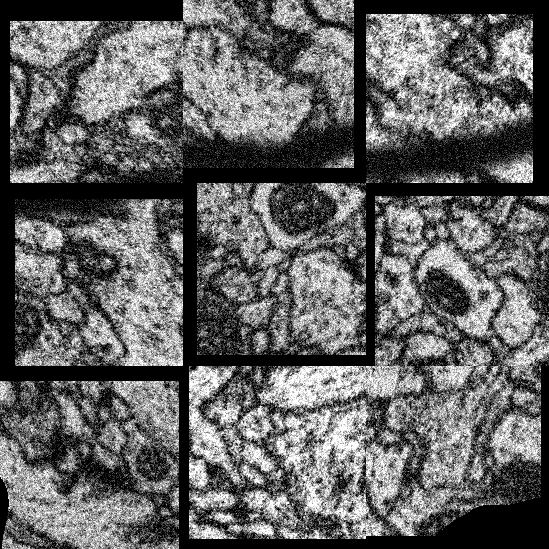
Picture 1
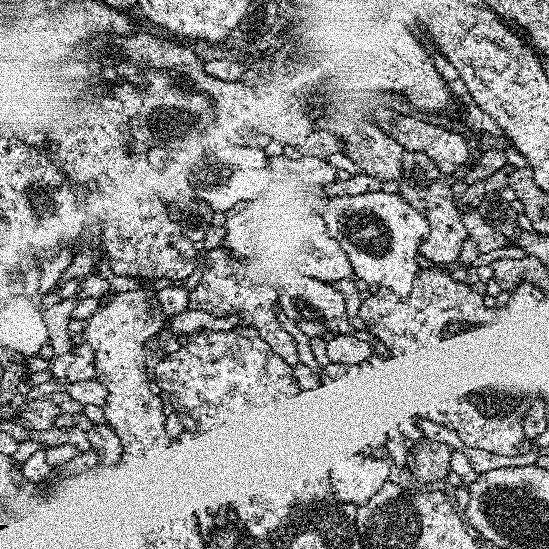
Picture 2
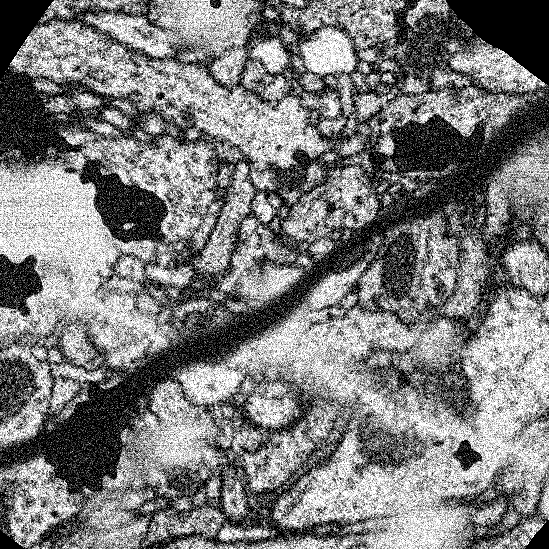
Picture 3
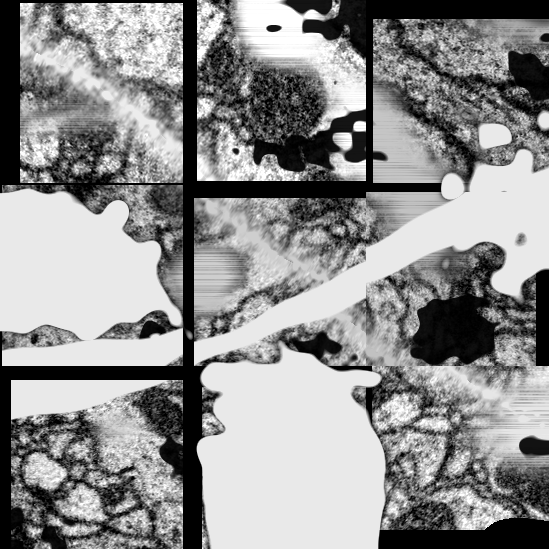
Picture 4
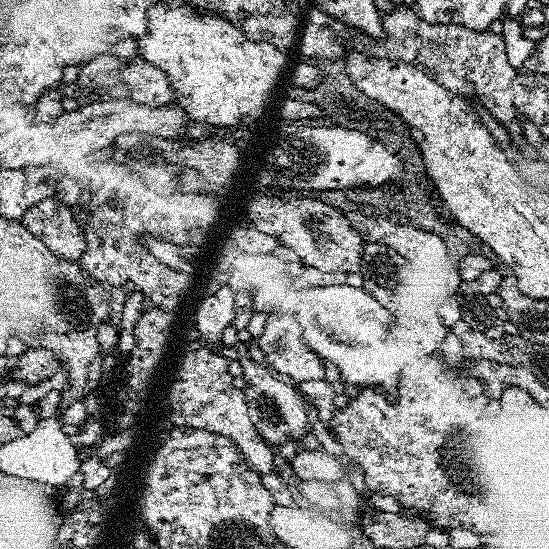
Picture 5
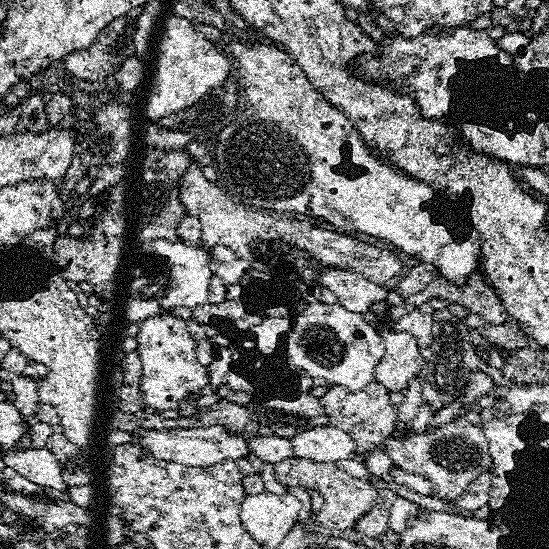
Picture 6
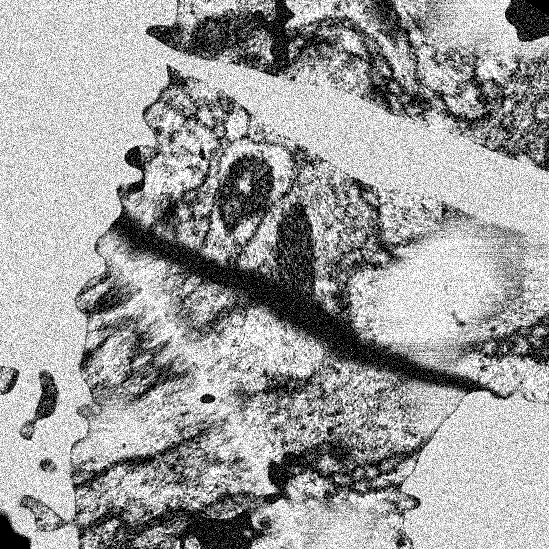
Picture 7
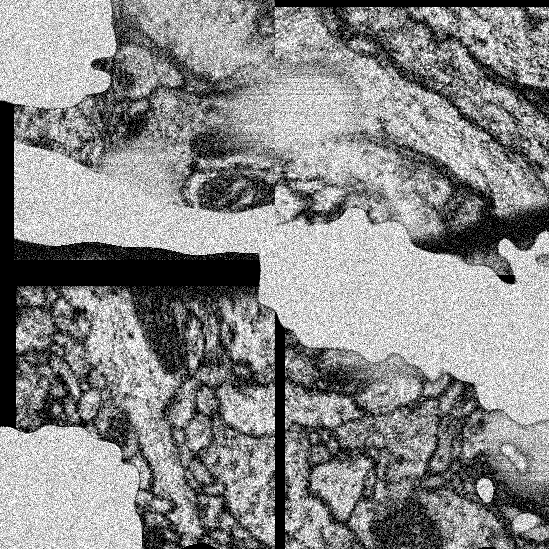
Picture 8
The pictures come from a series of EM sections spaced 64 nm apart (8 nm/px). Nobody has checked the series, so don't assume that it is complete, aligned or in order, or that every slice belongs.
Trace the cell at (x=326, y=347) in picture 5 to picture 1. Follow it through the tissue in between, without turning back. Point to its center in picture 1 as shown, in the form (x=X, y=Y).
(x=451, y=287)

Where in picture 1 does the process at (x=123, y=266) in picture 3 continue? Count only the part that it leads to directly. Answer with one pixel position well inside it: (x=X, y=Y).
(x=366, y=433)

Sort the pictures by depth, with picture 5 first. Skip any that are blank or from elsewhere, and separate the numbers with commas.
5, 2, 3, 4, 6, 8, 1, 7

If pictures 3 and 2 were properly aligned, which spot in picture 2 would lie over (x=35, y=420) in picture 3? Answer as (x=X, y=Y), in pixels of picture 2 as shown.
(x=515, y=470)

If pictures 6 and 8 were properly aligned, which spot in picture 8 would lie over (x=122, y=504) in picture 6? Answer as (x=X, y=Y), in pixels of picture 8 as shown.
(x=220, y=484)

